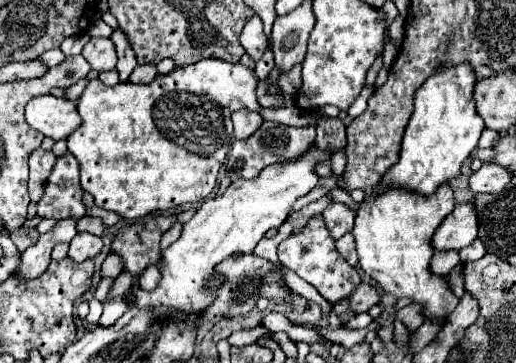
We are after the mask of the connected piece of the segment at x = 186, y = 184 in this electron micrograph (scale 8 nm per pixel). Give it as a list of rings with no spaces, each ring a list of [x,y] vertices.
[[[201,59],[193,65],[187,65],[187,67],[177,67],[173,73],[169,75],[159,75],[155,77],[151,83],[147,85],[133,85],[133,83],[117,83],[115,87],[107,87],[103,85],[99,79],[91,79],[89,85],[85,87],[81,99],[77,101],[77,109],[79,109],[79,115],[83,119],[81,127],[75,129],[69,139],[67,139],[67,145],[69,145],[69,151],[75,155],[75,159],[79,161],[81,165],[81,187],[91,193],[95,197],[95,205],[101,207],[101,209],[107,209],[107,211],[113,211],[117,213],[121,219],[139,219],[139,217],[145,217],[149,213],[155,213],[155,211],[167,211],[167,209],[175,209],[179,205],[185,205],[185,203],[199,203],[203,201],[205,197],[209,197],[209,193],[213,191],[215,187],[215,181],[217,181],[217,173],[219,173],[219,167],[223,165],[225,161],[225,155],[233,143],[233,125],[231,125],[231,115],[237,111],[237,109],[249,109],[257,111],[261,114],[266,121],[275,121],[281,123],[281,125],[287,125],[291,127],[305,127],[310,121],[310,115],[300,113],[299,109],[295,105],[287,106],[285,108],[263,108],[257,103],[257,75],[255,75],[255,69],[249,69],[249,67],[243,67],[241,63],[233,65],[233,63],[225,63],[221,59]]]

